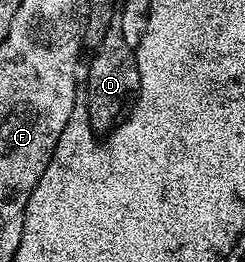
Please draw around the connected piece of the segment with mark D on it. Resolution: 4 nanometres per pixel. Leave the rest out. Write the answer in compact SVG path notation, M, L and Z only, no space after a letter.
M117 22L111 25L92 54L94 57L90 60L90 69L87 72L85 69L84 72L84 111L91 129L95 133L104 134L111 131L119 119L127 115L128 109L137 100L140 70L136 49L124 42L123 31Z

